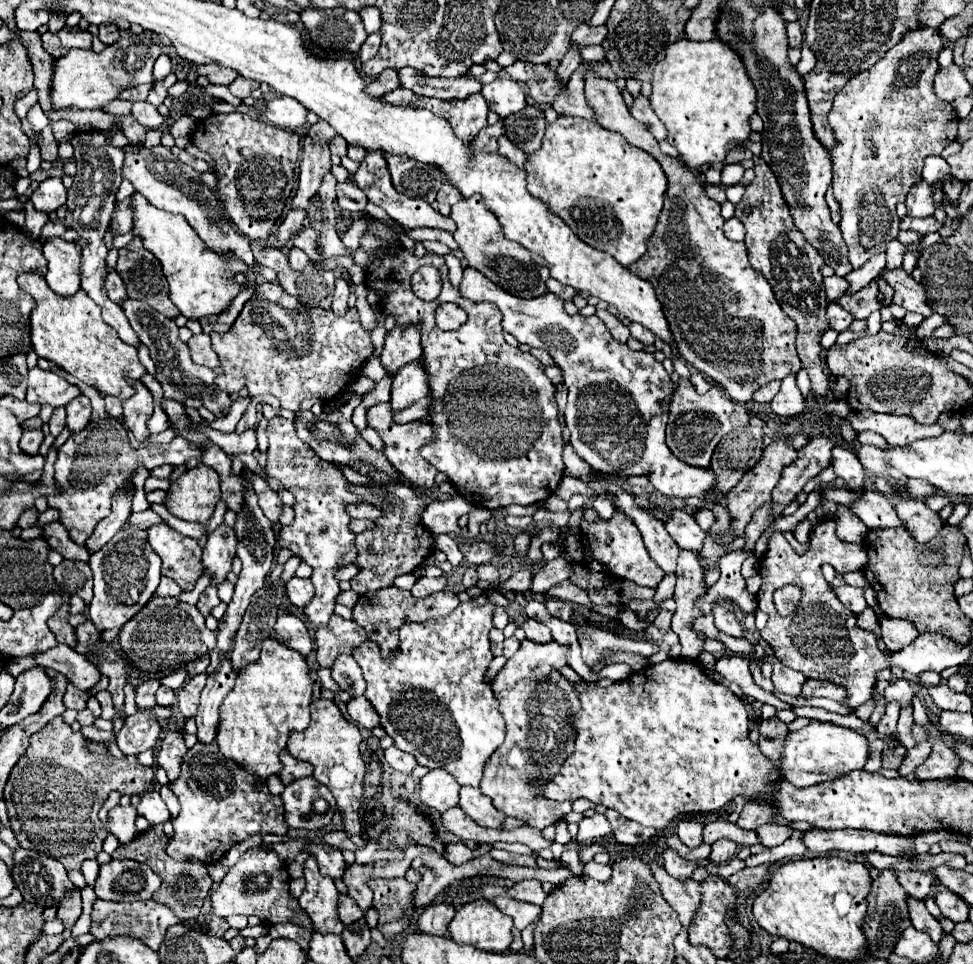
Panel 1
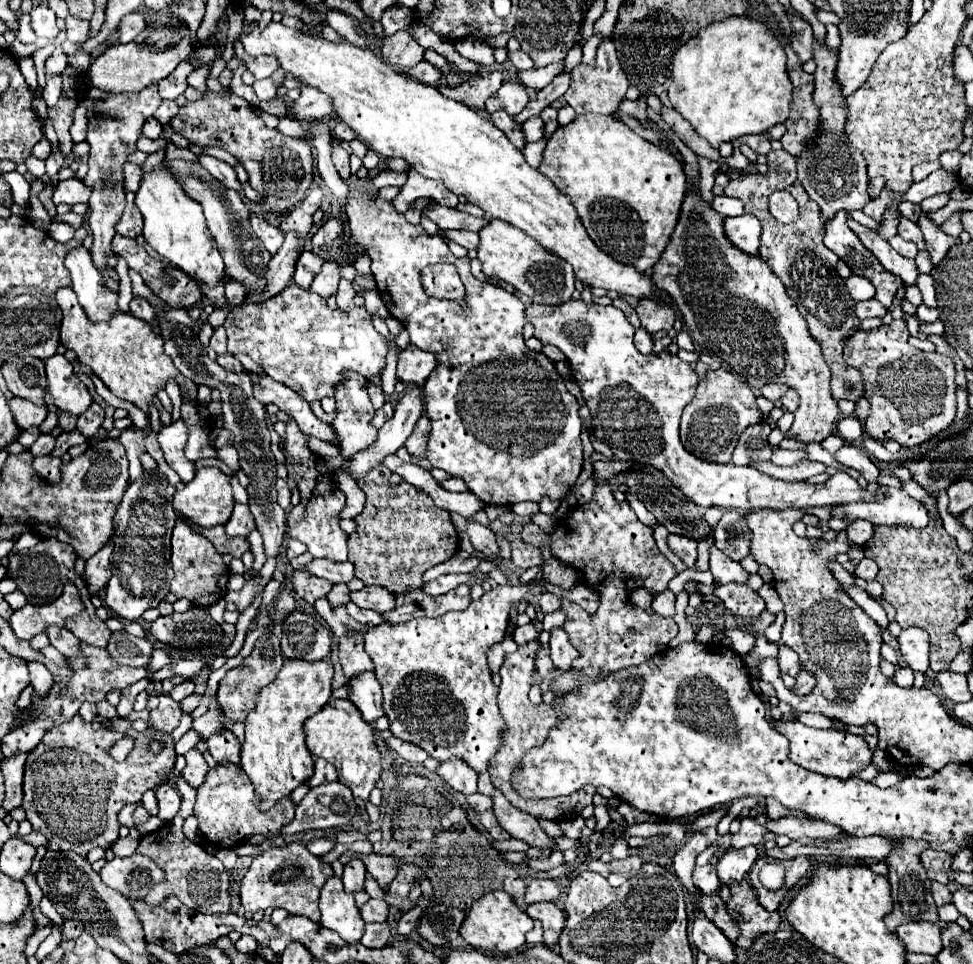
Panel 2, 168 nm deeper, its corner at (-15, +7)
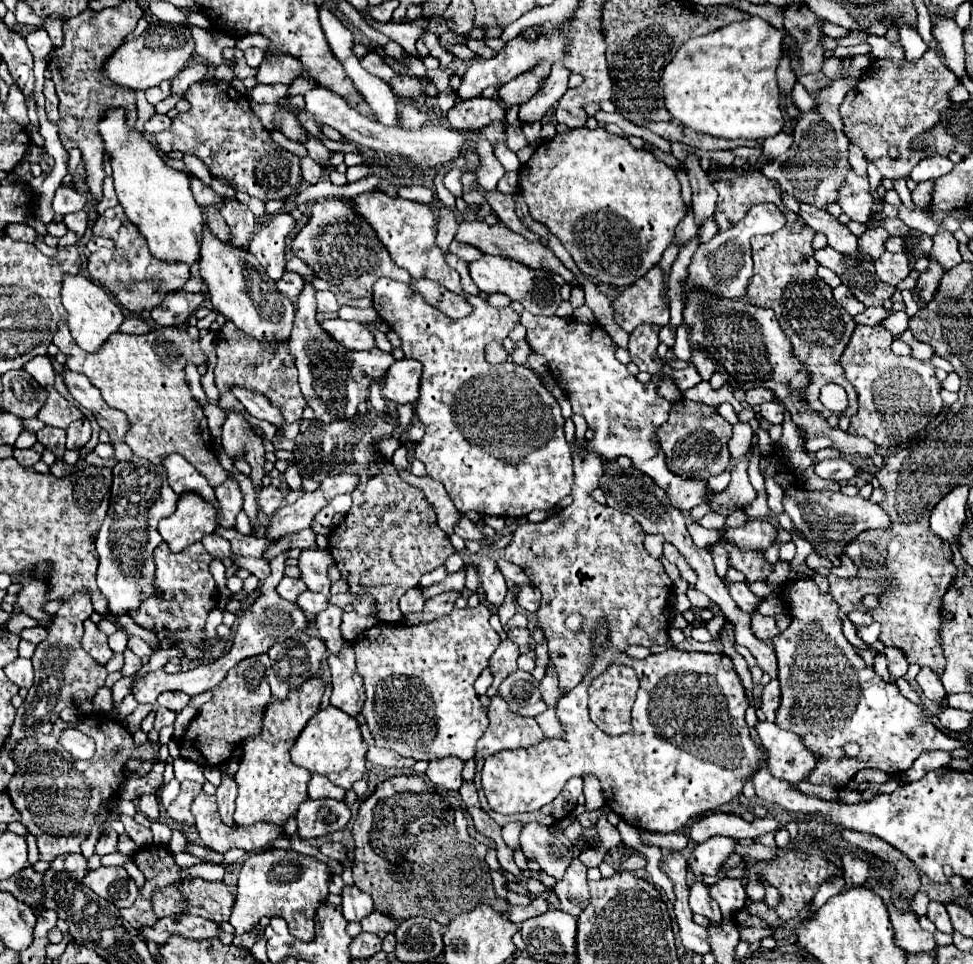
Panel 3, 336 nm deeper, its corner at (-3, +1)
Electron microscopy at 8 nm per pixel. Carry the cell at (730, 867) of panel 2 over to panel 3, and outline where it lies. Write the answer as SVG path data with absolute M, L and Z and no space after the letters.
M723 877L719 883L715 883L711 889L709 889L709 895L713 901L717 901L721 913L725 917L731 917L733 911L739 911L745 907L745 887L741 885L741 881L737 879L727 879Z

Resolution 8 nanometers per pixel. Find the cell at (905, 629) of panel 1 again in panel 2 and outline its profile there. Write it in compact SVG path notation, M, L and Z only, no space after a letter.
M905 629L899 635L899 647L913 671L927 671L929 669L929 637L925 629Z

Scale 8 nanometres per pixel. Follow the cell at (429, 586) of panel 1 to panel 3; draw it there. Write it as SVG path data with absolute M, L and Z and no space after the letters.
M411 589L411 591L407 591L407 593L401 597L399 607L401 607L401 613L403 613L403 615L411 615L411 613L421 611L421 609L423 609L423 603L425 603L425 599L421 597L421 591L419 591L419 589Z

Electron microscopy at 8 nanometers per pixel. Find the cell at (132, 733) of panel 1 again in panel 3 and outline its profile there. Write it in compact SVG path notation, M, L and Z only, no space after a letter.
M159 707L157 711L155 711L155 731L161 731L163 727L167 727L167 725L173 725L175 723L175 717L177 717L177 713L175 711L167 711L167 709L163 709L163 707Z

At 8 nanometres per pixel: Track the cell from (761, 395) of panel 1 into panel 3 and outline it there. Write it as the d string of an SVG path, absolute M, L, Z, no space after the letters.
M751 389L751 391L747 391L745 401L753 407L753 405L761 405L765 401L773 401L773 395L767 389Z

